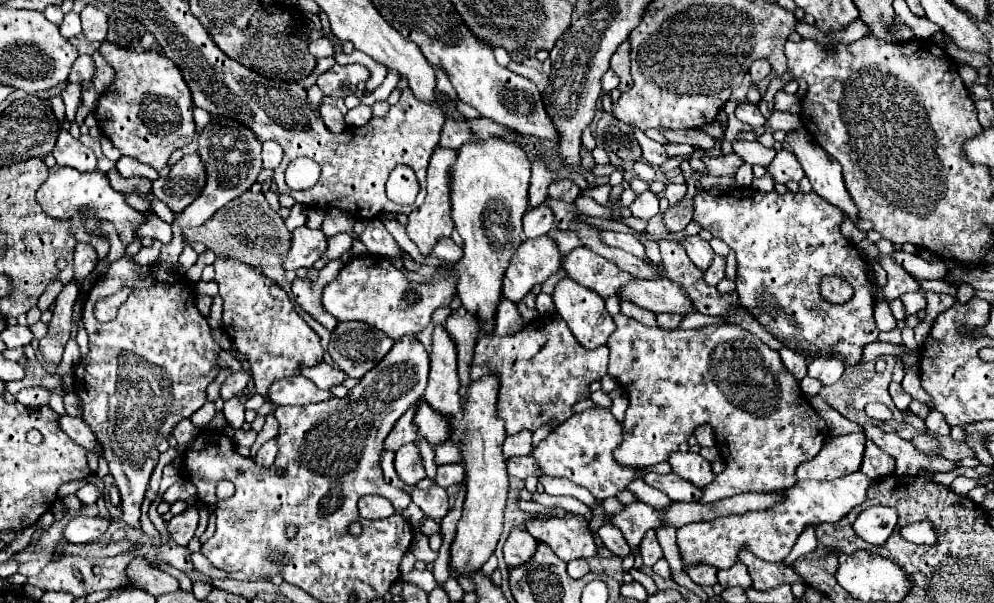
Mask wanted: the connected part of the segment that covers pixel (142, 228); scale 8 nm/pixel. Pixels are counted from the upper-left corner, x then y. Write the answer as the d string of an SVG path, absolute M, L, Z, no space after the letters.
M145 211L145 223L139 225L139 229L135 231L137 237L151 237L151 239L159 239L163 243L171 241L171 225L165 223L163 219L159 219L153 211Z

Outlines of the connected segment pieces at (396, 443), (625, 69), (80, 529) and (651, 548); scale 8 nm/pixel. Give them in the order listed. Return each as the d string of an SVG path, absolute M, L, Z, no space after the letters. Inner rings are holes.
M413 405L411 409L407 409L407 413L403 413L403 417L399 417L399 421L395 423L395 429L391 429L391 433L387 435L385 441L385 449L397 451L401 445L411 443L417 439L417 429L415 429L415 413L417 413L419 405Z
M627 39L627 41L623 41L623 45L619 45L619 49L611 57L611 69L619 76L620 84L618 90L621 92L628 91L633 85L630 73L630 53L631 41Z
M77 515L65 527L65 539L69 543L93 543L103 537L103 533L109 529L109 525L111 525L111 519Z
M649 529L649 531L645 533L643 541L639 543L639 551L641 551L643 563L645 563L647 567L655 565L655 563L657 563L657 559L659 559L659 557L663 557L661 545L659 544L657 535L655 535L655 531L653 531L653 529Z

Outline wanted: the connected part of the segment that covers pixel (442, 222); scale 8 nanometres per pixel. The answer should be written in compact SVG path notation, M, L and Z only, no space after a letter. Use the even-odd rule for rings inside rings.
M435 147L433 155L431 155L431 161L429 161L429 169L427 169L427 199L419 209L415 209L409 215L407 235L421 249L423 255L429 255L433 245L441 237L449 237L453 227L455 227L453 217L451 217L451 175L449 175L449 169L455 161L457 161L457 151L455 149Z

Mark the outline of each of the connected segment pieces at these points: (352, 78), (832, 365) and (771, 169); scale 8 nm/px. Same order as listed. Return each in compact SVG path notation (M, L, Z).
M335 65L333 69L317 77L317 85L323 95L329 97L347 97L357 91L359 83L369 79L369 71L363 65Z
M817 357L809 361L809 377L819 379L823 385L833 385L843 375L845 365L835 357Z
M781 149L773 163L767 167L767 173L773 177L773 181L777 183L785 183L785 181L801 181L803 179L803 169L797 161L797 157L787 151L787 149Z

